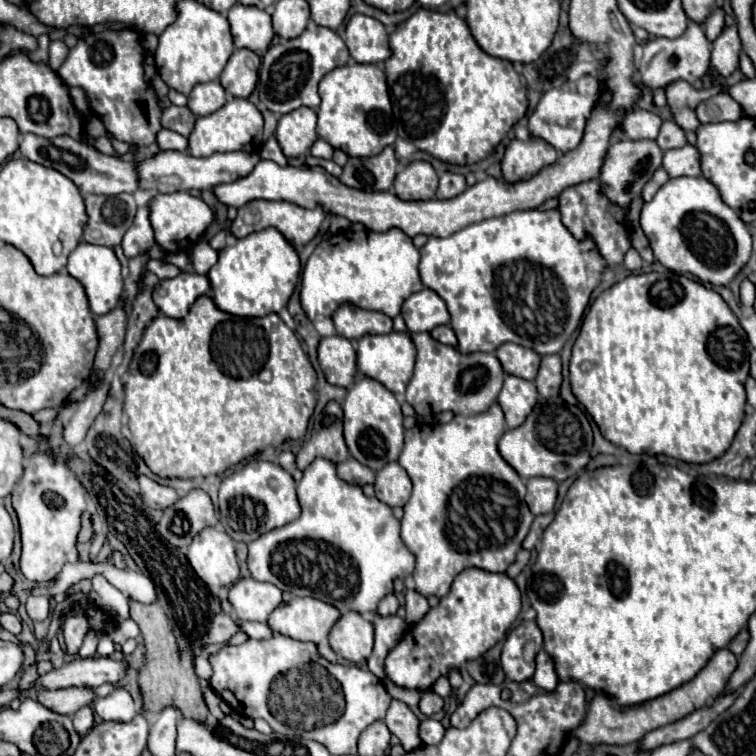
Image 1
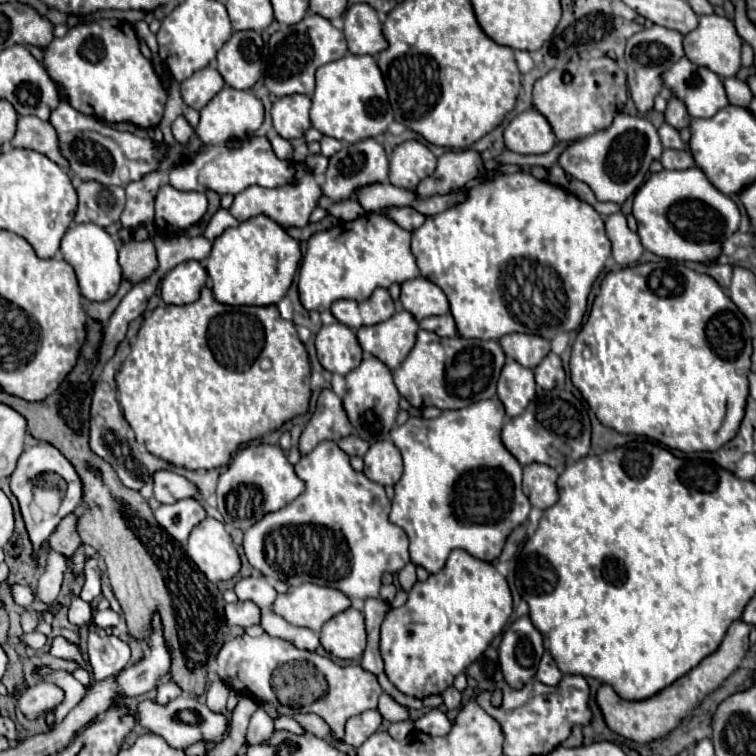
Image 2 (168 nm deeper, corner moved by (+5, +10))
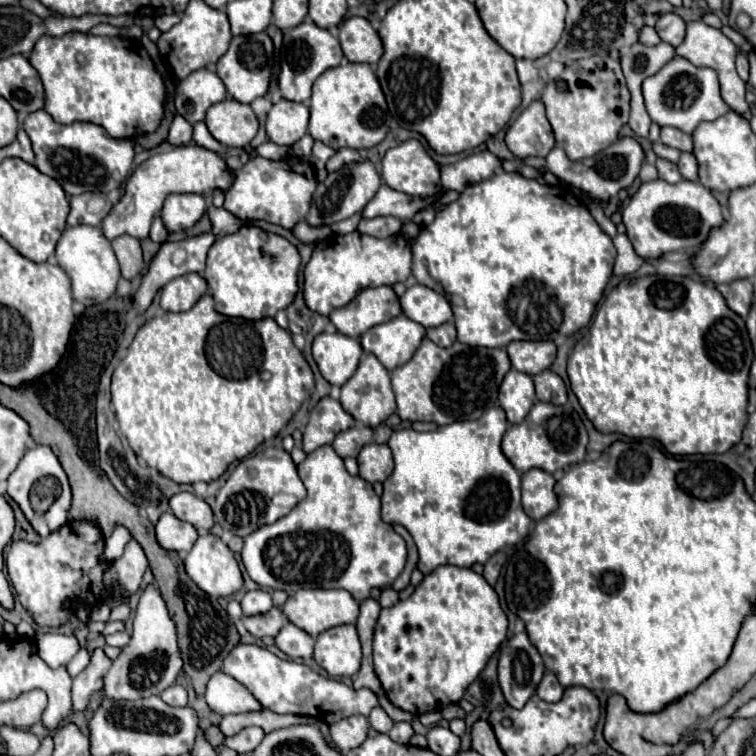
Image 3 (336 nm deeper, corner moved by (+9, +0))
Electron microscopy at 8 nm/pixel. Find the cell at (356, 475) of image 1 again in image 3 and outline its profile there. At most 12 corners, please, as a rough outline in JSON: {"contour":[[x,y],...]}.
{"contour":[[361,422],[339,432],[333,450],[357,456],[371,442],[373,430]]}

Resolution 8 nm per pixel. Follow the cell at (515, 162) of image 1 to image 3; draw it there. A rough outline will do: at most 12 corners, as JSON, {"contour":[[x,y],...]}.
{"contour":[[541,100],[509,126],[505,142],[521,160],[547,156],[555,138]]}

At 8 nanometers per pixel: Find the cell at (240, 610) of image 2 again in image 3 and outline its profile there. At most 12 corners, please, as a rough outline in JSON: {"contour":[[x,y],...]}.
{"contour":[[273,606],[263,616],[243,618],[245,628],[257,636],[277,636],[287,618]]}

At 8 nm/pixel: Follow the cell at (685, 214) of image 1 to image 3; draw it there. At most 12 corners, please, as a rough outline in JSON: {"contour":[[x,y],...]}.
{"contour":[[697,180],[643,182],[621,214],[635,252],[695,250],[719,202]]}

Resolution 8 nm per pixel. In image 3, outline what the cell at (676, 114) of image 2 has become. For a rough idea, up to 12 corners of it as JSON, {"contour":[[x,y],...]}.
{"contour":[[661,128],[661,142],[693,152],[693,140],[677,128]]}

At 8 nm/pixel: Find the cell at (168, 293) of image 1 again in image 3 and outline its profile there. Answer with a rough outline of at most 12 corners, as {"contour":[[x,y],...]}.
{"contour":[[185,274],[161,290],[161,308],[189,310],[207,292],[201,274]]}

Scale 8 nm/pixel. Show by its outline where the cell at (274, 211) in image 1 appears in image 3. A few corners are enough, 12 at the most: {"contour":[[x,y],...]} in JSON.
{"contour":[[253,156],[223,206],[291,230],[317,178],[299,158]]}

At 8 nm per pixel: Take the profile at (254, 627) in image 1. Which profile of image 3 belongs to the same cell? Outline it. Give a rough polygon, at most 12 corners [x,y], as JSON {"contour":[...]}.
{"contour":[[287,622],[275,644],[289,656],[311,660],[315,640]]}

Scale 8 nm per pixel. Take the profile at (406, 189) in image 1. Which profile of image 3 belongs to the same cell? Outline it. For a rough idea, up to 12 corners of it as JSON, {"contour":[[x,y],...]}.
{"contour":[[419,140],[389,148],[381,180],[409,196],[443,192],[439,164]]}

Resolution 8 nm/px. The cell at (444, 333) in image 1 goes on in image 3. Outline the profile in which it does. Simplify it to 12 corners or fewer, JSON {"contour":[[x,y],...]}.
{"contour":[[445,322],[429,328],[427,338],[441,348],[457,340],[455,324]]}

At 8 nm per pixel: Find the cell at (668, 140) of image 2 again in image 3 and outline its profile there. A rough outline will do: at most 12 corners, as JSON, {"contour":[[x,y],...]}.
{"contour":[[683,152],[677,168],[685,180],[699,178],[693,154]]}

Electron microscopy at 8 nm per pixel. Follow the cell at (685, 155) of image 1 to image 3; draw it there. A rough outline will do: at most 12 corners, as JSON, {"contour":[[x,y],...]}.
{"contour":[[657,158],[659,178],[675,184],[681,180],[677,166]]}

